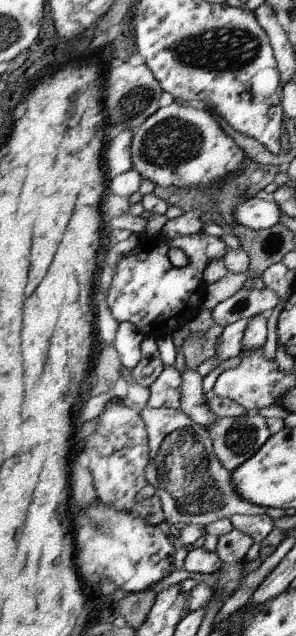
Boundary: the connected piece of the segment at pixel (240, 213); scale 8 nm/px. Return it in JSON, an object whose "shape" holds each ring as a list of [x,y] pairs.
{"shape":[[[248,199],[232,209],[232,217],[238,225],[248,227],[252,231],[264,231],[276,227],[280,221],[280,207],[270,199]]]}

